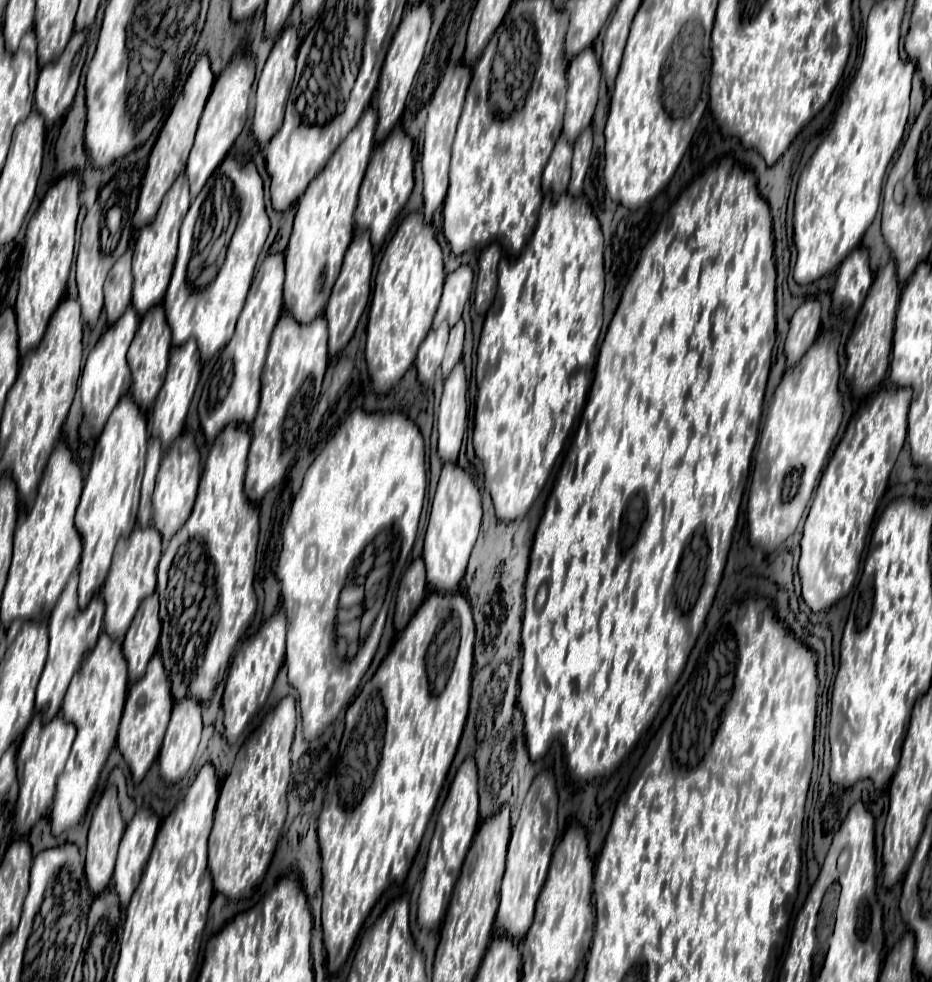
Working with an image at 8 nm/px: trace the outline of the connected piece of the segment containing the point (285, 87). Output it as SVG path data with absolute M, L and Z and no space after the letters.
M288 25L280 37L276 39L270 57L262 69L262 75L258 79L258 91L256 91L256 111L254 111L254 121L252 121L252 133L258 143L268 145L270 137L280 129L282 117L284 117L284 107L286 99L292 89L294 81L294 67L296 67L296 51L298 51L298 33Z

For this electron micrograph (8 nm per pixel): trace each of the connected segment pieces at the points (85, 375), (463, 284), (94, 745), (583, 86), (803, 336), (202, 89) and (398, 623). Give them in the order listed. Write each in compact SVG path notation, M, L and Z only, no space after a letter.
M128 307L128 311L124 311L124 315L116 323L112 323L106 329L106 333L102 333L102 337L92 347L92 351L84 363L84 369L80 375L80 397L82 397L82 411L84 411L84 419L82 419L82 427L80 427L82 441L96 439L100 435L108 415L112 413L112 409L116 407L120 397L130 387L130 367L126 361L126 351L134 339L138 321L140 321L138 313L132 307Z
M460 265L456 271L446 275L442 299L434 317L434 327L438 327L444 319L454 325L462 317L464 303L468 301L472 291L472 269L468 265Z
M100 635L96 647L84 655L84 667L76 671L76 679L72 679L64 703L62 717L76 725L78 733L66 761L66 767L56 783L56 797L50 811L52 835L60 835L68 827L74 827L86 813L92 793L98 783L98 775L106 763L110 749L116 745L118 723L124 709L124 699L128 691L128 675L126 675L126 659L122 655L120 643L116 639L108 639L108 635Z
M590 47L574 55L568 63L568 93L562 133L570 143L574 143L582 129L592 121L600 75L600 63Z
M804 301L790 319L790 331L786 337L786 367L794 365L806 349L812 345L820 331L820 303L818 301Z
M200 55L196 65L192 67L192 71L190 71L190 75L188 75L188 79L186 79L186 83L184 83L184 87L182 87L182 91L180 91L180 95L178 95L178 99L176 99L176 103L174 103L174 107L168 115L168 119L164 121L154 147L152 147L148 167L146 167L146 175L144 175L144 183L142 183L142 191L140 191L140 199L138 199L138 207L136 207L136 213L134 213L134 225L136 227L142 227L142 225L146 225L154 219L164 193L170 189L170 185L174 183L178 173L184 171L188 153L190 153L192 143L194 143L198 119L200 119L204 103L210 95L212 83L214 83L214 73L210 69L210 59L208 59L208 55Z
M414 559L400 581L398 599L396 599L396 615L394 615L396 631L402 631L406 627L408 619L414 615L414 611L424 601L424 597L426 597L424 561Z

